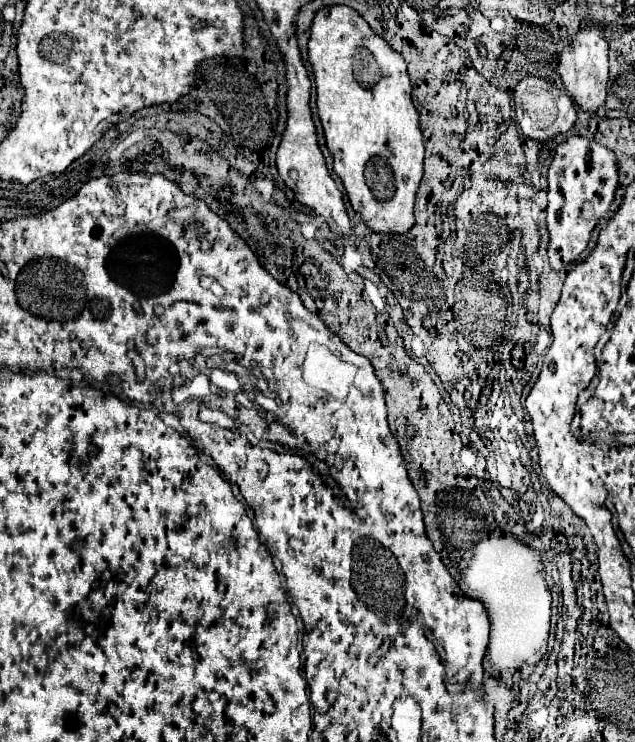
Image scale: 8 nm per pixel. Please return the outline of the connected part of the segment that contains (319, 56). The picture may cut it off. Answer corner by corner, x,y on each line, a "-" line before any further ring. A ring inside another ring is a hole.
347,5
323,7
315,13
309,37
309,63
317,87
317,111
325,131
325,143
333,157
335,175
343,181
349,201
363,221
379,233
407,233
413,219
415,195
423,177
423,137
419,115
411,103
411,81
405,59

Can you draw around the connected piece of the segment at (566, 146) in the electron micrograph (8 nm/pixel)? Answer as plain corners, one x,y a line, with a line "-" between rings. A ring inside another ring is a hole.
573,135
567,141
559,143
555,157
547,173
549,181
549,205
547,205
547,231
549,231
549,265
553,271
563,271
573,263
581,251
587,247
591,231
599,219
607,213
615,187
617,187
617,165
615,155
601,147
599,143

